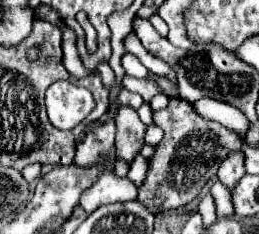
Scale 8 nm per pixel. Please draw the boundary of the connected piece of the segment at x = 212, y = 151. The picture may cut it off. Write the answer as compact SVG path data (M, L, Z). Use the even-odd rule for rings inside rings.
M170 99L166 109L154 111L154 123L164 129L164 139L150 159L150 171L144 185L138 189L138 201L142 201L152 213L188 205L216 175L222 157L242 147L242 141L234 131L202 119L184 99Z

